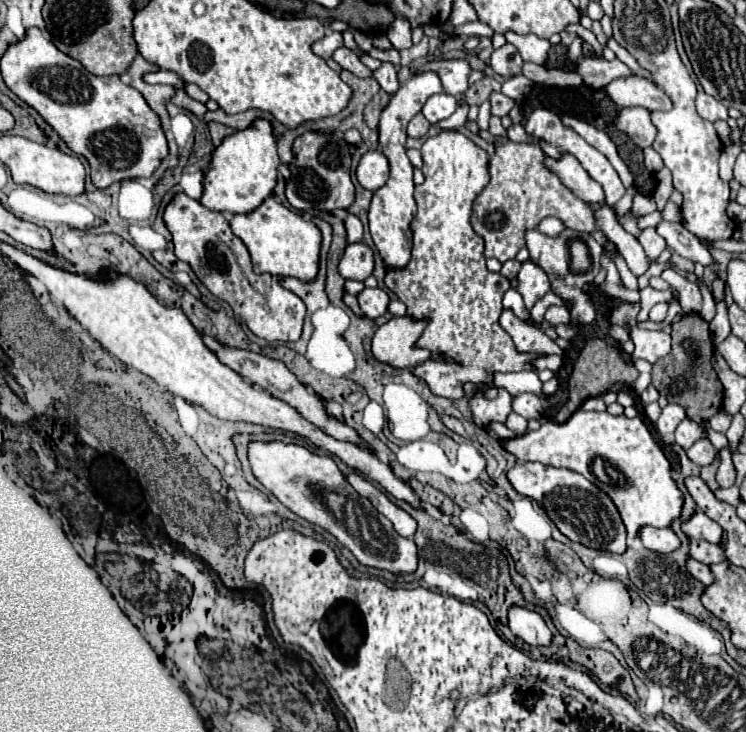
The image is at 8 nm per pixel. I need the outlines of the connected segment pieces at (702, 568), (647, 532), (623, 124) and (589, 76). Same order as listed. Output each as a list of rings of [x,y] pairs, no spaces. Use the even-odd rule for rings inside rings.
[[[690,558],[690,560],[688,560],[688,572],[690,572],[694,578],[698,578],[700,582],[704,582],[706,586],[710,586],[710,584],[712,584],[712,570],[708,570],[708,566],[706,566],[706,564],[696,562],[694,558]]]
[[[646,526],[640,530],[640,540],[648,550],[658,552],[658,554],[670,554],[676,548],[680,548],[680,540],[670,528]]]
[[[622,108],[616,118],[616,128],[626,132],[640,148],[648,148],[656,140],[656,126],[652,126],[650,112],[644,108]]]
[[[580,58],[576,72],[584,78],[584,82],[592,88],[604,88],[608,82],[622,78],[622,76],[632,76],[632,70],[624,66],[618,58],[608,62],[600,58]]]

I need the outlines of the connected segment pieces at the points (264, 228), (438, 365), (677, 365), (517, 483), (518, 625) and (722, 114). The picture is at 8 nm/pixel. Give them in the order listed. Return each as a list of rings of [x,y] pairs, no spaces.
[[[274,196],[266,198],[262,206],[252,210],[250,214],[238,214],[230,222],[234,234],[246,244],[254,272],[256,274],[272,274],[278,278],[292,276],[302,282],[312,282],[318,274],[320,264],[320,244],[322,244],[322,232],[314,222],[304,220],[294,210],[280,204]]]
[[[440,132],[428,138],[422,144],[422,172],[424,184],[416,186],[414,200],[418,204],[418,214],[412,222],[414,248],[412,260],[404,270],[386,272],[386,286],[408,306],[408,316],[412,320],[428,320],[424,332],[416,340],[418,348],[426,348],[434,354],[448,356],[448,360],[428,360],[420,366],[412,368],[412,374],[422,378],[430,392],[436,396],[444,396],[450,400],[458,400],[464,396],[464,384],[486,384],[492,386],[494,372],[512,372],[512,370],[536,370],[530,362],[544,354],[520,354],[508,336],[508,332],[500,326],[498,318],[502,314],[502,296],[510,288],[510,282],[486,268],[484,258],[484,240],[472,230],[470,216],[472,204],[476,196],[488,186],[488,154],[480,146],[476,146],[468,136],[456,132]]]
[[[688,314],[680,322],[672,324],[672,352],[660,358],[652,370],[652,384],[658,388],[660,396],[666,396],[668,402],[676,402],[686,408],[688,418],[696,422],[708,422],[716,412],[722,410],[724,388],[712,368],[712,356],[714,344],[710,340],[708,324],[698,314]]]
[[[518,462],[508,470],[508,480],[522,496],[534,498],[542,504],[550,520],[572,542],[580,542],[592,550],[604,550],[612,554],[624,554],[626,528],[614,502],[596,484],[588,482],[582,474],[568,468],[552,468],[540,462]]]
[[[512,604],[508,608],[508,626],[510,630],[528,644],[548,646],[552,640],[552,632],[548,630],[544,618],[528,608]]]
[[[698,92],[696,96],[696,110],[704,120],[716,122],[716,120],[728,120],[728,110],[724,104],[720,104],[716,98],[708,96],[706,92]]]

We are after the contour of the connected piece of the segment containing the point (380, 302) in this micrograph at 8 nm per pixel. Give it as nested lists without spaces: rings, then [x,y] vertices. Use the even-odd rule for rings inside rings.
[[[366,288],[362,294],[358,294],[358,302],[360,302],[360,308],[362,308],[364,316],[374,320],[374,318],[382,316],[388,310],[390,298],[380,288]]]

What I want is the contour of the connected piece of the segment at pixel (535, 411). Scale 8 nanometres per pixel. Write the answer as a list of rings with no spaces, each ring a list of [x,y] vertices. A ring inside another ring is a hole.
[[[520,394],[514,398],[512,402],[512,408],[516,414],[524,416],[526,420],[540,420],[542,418],[542,412],[544,412],[544,406],[542,406],[542,400],[536,396],[536,394]]]

